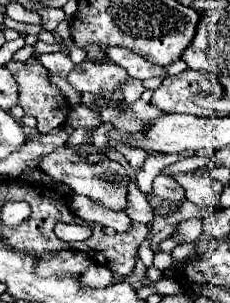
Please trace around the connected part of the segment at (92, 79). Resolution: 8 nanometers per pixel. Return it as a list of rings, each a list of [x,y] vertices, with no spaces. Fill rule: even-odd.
[[[85,60],[75,64],[75,68],[67,76],[69,84],[77,92],[91,92],[91,94],[113,94],[121,90],[121,84],[129,82],[131,76],[127,70],[119,68],[113,62],[91,62]]]

